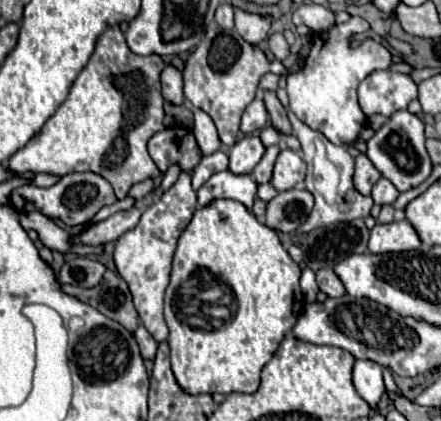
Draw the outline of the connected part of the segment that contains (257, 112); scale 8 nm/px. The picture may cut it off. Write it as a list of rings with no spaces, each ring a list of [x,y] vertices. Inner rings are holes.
[[[256,97],[244,111],[242,115],[242,125],[240,125],[240,131],[244,135],[252,135],[252,133],[258,133],[262,127],[268,125],[268,111],[264,107],[264,101],[260,97]]]

